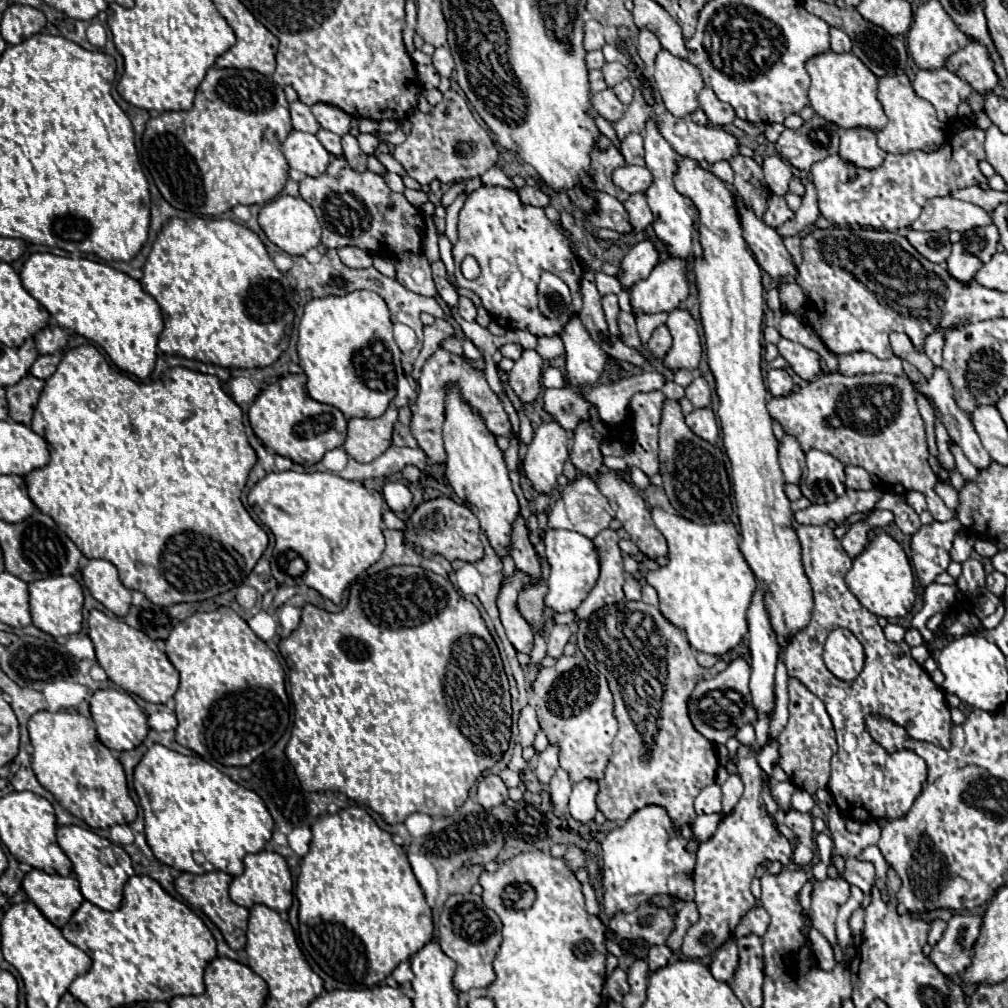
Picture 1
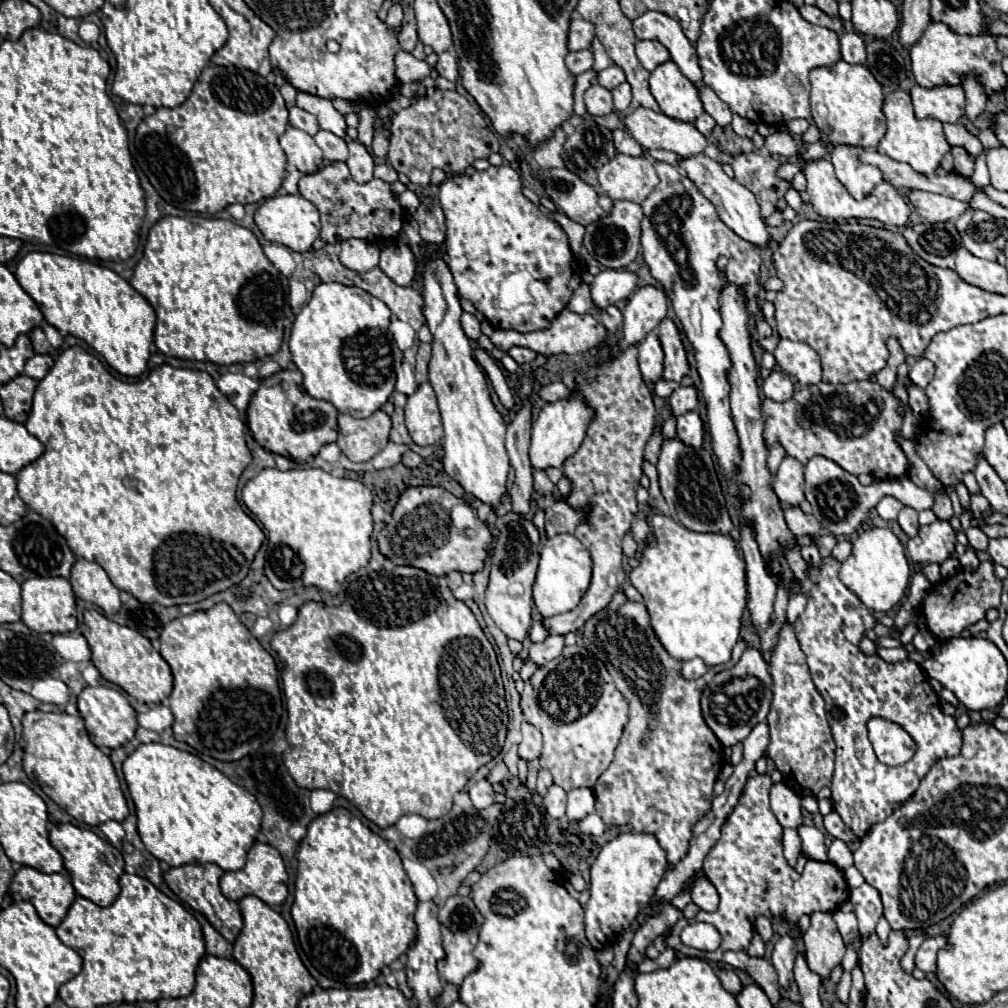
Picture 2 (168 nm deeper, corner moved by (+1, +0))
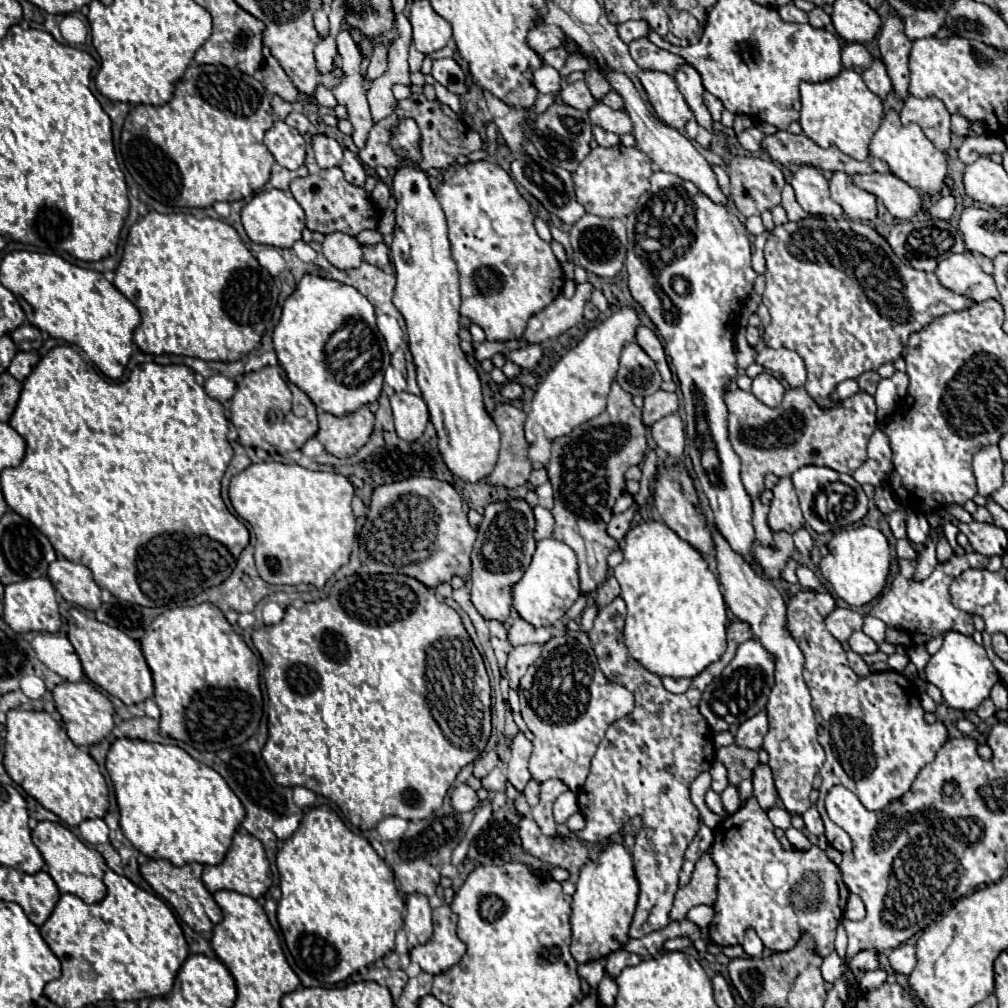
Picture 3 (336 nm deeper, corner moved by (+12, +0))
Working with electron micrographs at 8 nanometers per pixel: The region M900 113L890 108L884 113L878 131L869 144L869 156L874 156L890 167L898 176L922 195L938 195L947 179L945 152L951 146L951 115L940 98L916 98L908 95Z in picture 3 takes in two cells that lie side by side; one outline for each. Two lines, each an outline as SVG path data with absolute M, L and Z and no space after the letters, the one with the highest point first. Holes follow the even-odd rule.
M908 95L899 116L904 125L915 123L940 152L951 146L951 115L940 98L916 98Z
M890 108L884 113L878 131L869 144L869 156L874 156L890 167L891 174L898 176L918 190L922 195L938 195L945 186L947 179L947 161L945 153L940 152L925 136L918 124L910 123L904 125L901 118Z

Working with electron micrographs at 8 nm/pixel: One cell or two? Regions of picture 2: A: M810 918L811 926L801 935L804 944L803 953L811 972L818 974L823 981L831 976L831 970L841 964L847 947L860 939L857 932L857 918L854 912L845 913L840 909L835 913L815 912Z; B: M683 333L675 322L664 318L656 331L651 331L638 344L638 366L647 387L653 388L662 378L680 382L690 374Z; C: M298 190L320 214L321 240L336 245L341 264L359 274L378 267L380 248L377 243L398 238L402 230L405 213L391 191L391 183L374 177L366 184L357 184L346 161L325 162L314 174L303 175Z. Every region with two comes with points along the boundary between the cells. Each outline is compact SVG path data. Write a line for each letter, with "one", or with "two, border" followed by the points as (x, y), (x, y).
A: two, border (833, 913), (832, 920), (846, 948)
B: two, border (657, 330), (657, 337), (663, 352), (662, 377)
C: two, border (376, 243), (357, 237), (349, 237), (343, 240), (338, 247)

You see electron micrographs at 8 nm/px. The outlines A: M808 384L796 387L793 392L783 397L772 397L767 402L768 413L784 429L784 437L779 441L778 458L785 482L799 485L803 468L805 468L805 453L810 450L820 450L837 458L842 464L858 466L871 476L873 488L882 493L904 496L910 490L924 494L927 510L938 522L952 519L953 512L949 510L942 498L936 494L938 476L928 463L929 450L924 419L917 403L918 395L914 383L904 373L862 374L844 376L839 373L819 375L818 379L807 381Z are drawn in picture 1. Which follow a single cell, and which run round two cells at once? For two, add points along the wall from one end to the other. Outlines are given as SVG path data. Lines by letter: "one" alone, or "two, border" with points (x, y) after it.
A: two, border (785, 434), (790, 433), (797, 440), (804, 453)

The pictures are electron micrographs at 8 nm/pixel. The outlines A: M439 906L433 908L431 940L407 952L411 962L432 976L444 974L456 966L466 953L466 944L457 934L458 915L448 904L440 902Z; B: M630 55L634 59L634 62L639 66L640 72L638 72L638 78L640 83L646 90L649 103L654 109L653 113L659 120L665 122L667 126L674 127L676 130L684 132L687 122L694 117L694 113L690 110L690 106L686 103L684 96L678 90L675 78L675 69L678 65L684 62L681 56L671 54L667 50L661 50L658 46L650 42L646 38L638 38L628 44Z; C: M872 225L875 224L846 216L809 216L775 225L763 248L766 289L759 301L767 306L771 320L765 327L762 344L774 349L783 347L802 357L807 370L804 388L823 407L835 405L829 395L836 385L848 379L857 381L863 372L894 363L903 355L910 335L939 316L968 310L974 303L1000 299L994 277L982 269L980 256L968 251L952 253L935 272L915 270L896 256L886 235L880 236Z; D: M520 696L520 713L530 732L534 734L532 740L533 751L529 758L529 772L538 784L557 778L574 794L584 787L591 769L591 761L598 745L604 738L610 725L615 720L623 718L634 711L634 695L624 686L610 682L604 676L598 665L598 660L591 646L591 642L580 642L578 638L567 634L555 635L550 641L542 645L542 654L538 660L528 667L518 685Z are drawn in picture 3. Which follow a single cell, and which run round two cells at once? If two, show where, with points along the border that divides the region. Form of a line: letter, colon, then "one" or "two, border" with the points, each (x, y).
A: one
B: two, border (640, 69), (665, 71), (672, 75)
C: two, border (935, 272), (935, 276), (945, 287), (965, 295), (975, 302)
D: one

